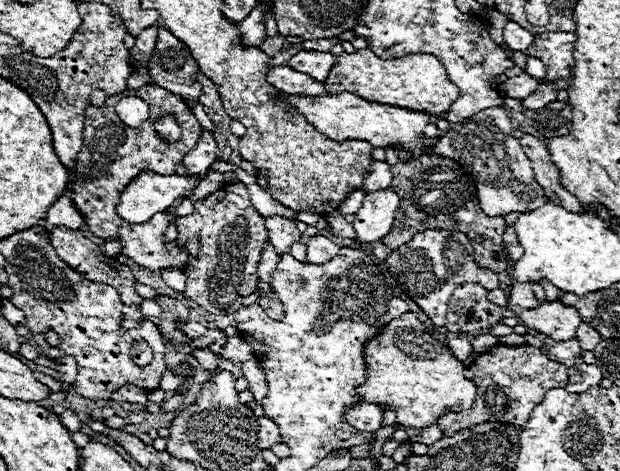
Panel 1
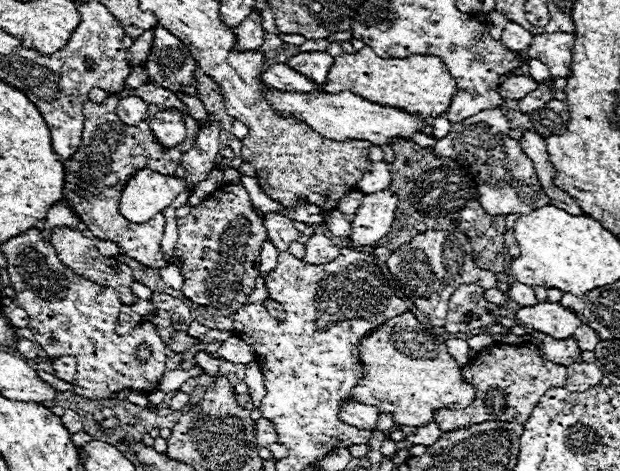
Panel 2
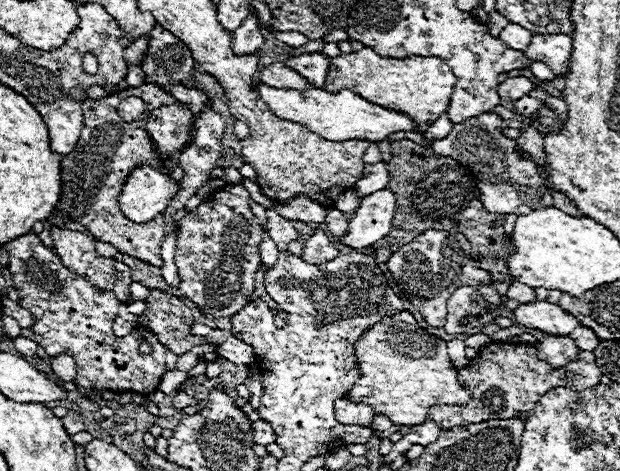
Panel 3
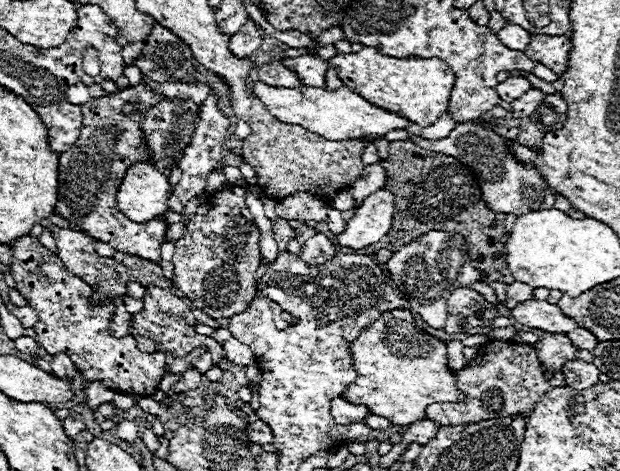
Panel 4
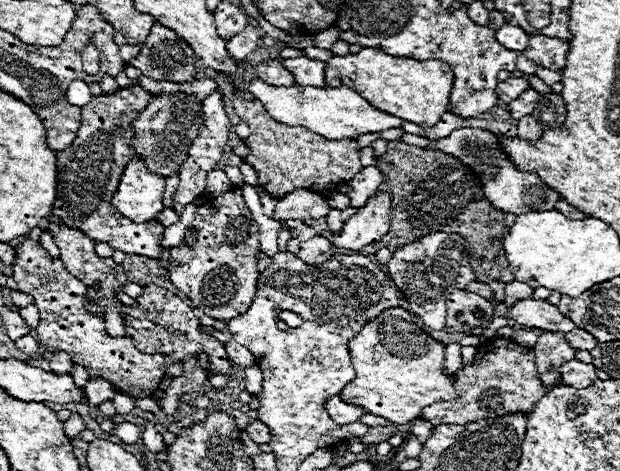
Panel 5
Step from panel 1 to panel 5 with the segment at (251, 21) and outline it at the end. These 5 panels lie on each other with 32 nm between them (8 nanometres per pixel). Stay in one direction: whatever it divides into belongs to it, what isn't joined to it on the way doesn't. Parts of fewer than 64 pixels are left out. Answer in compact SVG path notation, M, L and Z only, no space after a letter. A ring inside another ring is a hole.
M250 24L246 26L246 30L242 30L240 34L236 34L228 44L226 44L226 50L230 54L230 58L236 62L236 60L244 60L250 52L254 52L258 48L258 42L260 42L260 36L256 32L256 28L252 28Z

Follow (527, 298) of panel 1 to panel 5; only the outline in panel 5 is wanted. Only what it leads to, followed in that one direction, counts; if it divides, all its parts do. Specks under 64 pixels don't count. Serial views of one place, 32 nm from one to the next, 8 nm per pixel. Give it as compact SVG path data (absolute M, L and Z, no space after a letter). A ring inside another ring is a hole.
M514 280L514 282L508 282L504 286L504 296L506 296L504 304L512 306L514 302L518 302L518 298L530 298L532 296L532 288L528 284L524 284L524 282Z

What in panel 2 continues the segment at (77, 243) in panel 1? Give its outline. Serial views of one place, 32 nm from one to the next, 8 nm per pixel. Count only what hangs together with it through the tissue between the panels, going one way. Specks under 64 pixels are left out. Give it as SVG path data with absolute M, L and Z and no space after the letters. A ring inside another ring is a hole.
M56 226L56 228L52 228L52 238L50 238L50 242L52 242L58 258L60 258L70 270L74 270L76 274L80 274L82 278L86 278L86 280L90 280L90 282L96 282L96 284L100 284L100 286L114 288L122 304L134 304L134 302L138 300L138 298L130 292L130 286L132 286L132 282L134 282L132 270L130 270L126 264L118 262L116 258L106 258L106 256L102 256L102 254L96 250L94 242L92 242L90 238L86 238L82 232L70 230L70 228L66 228L66 226Z

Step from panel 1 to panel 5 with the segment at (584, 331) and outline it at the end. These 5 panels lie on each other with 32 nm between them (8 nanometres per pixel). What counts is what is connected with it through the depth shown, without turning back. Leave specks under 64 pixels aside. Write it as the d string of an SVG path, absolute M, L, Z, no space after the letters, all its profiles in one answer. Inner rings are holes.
M574 328L574 330L566 332L564 336L566 336L566 340L570 342L570 346L574 346L576 350L592 350L592 348L596 346L594 336L588 334L588 332L582 330L582 328Z

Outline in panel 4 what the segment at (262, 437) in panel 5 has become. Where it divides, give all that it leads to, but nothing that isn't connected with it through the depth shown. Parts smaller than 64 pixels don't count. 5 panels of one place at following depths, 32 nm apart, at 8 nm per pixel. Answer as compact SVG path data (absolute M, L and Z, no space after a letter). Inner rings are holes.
M262 420L252 422L252 424L246 428L246 432L248 432L248 436L250 436L250 440L252 440L254 444L270 444L272 438L274 438L270 426L266 426Z

